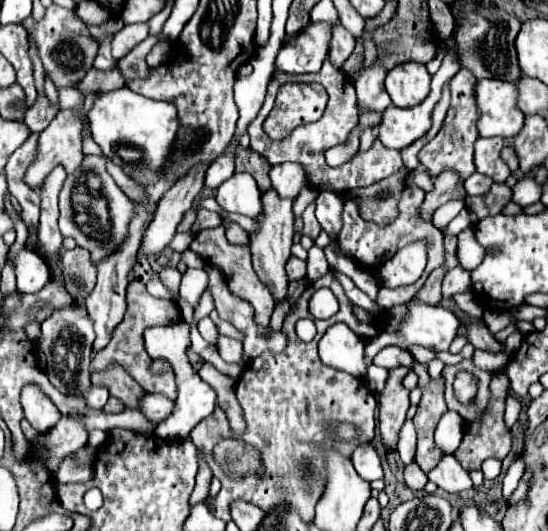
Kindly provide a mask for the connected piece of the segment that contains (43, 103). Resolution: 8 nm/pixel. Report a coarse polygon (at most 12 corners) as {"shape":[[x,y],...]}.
{"shape":[[46,94],[26,110],[24,122],[32,132],[42,132],[56,116],[58,104]]}

